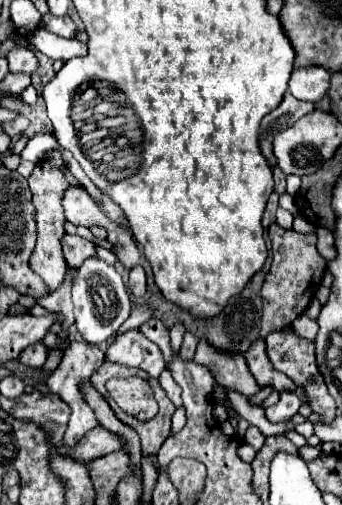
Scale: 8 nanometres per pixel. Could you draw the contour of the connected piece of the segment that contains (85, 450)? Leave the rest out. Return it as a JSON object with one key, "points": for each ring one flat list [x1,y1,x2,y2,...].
{"points":[[98,425,96,429,92,429,92,433,86,433,76,449,66,449,66,447,60,447,58,451,66,457,72,457,76,461,92,461,96,457,104,457,112,451,120,451,122,445,120,445,120,437,108,433,108,429,104,429,102,425]]}

